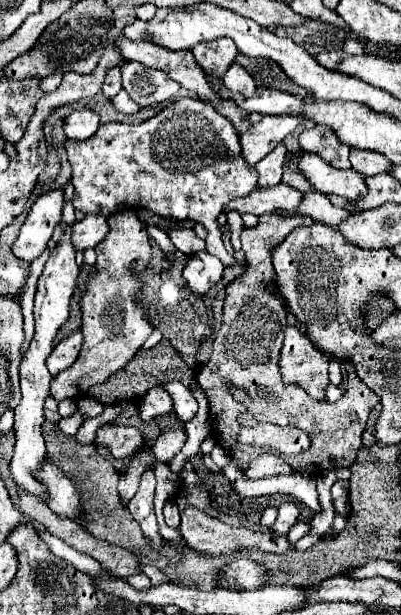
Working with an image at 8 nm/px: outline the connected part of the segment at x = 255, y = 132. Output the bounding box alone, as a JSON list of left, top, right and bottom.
[240,116,310,166]

